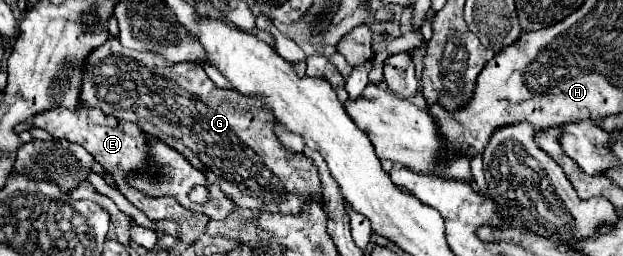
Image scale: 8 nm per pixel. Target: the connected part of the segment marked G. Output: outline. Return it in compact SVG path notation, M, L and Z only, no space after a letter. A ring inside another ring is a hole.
M110 36L86 58L86 66L82 70L80 102L102 108L114 118L134 122L146 134L166 142L166 146L180 152L196 170L200 170L210 184L220 186L222 192L232 198L234 206L258 212L266 210L280 214L302 214L306 204L322 204L322 182L318 168L304 154L290 154L290 150L278 142L270 108L262 106L260 100L218 88L198 64L172 64L160 54L152 54L152 50L128 50L120 44L118 36Z

